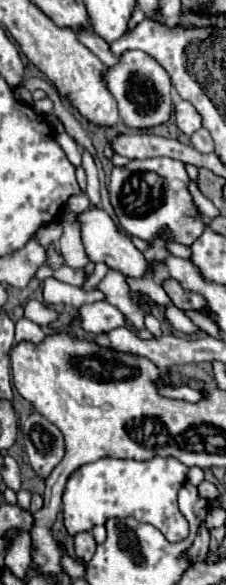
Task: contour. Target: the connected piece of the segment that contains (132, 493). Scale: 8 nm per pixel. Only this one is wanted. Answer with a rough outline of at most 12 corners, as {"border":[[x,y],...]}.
{"border":[[172,456],[100,458],[62,494],[70,536],[132,516],[170,542],[188,536]]}

